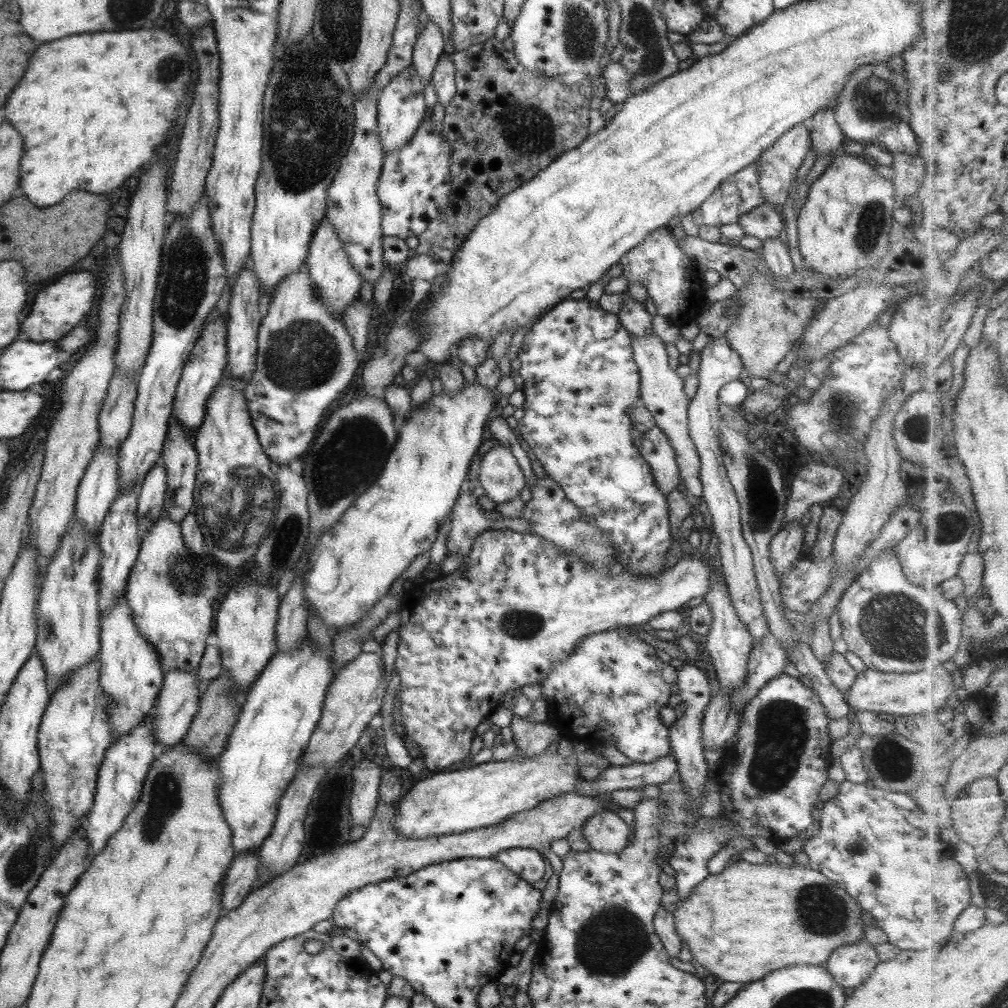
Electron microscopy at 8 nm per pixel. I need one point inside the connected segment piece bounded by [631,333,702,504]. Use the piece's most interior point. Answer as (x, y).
(660, 388)

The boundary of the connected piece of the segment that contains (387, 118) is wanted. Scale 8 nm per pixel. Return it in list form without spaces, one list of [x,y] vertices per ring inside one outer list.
[[[413,64],[405,66],[378,94],[376,102],[377,137],[384,155],[399,151],[413,137],[426,114],[424,86],[414,74]]]

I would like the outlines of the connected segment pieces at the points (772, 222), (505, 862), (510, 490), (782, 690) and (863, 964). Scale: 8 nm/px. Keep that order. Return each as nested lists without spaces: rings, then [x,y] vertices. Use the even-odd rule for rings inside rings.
[[[763,202],[760,206],[749,210],[745,215],[741,216],[738,224],[743,227],[745,236],[753,236],[753,238],[762,241],[765,238],[782,236],[783,221],[779,209]]]
[[[530,848],[499,851],[494,859],[530,885],[545,874],[542,854]]]
[[[499,443],[482,456],[476,480],[485,491],[485,498],[495,505],[517,498],[521,488],[526,485],[515,457],[509,448]]]
[[[785,672],[767,680],[757,695],[748,701],[742,710],[735,734],[738,739],[725,753],[717,774],[721,811],[716,818],[721,820],[721,826],[702,830],[693,828],[691,834],[679,835],[673,842],[674,852],[667,862],[676,874],[675,888],[679,899],[687,898],[693,888],[707,878],[707,860],[722,848],[733,832],[743,837],[761,836],[777,844],[793,836],[803,836],[815,828],[816,823],[810,812],[819,802],[819,788],[827,779],[826,769],[831,756],[828,722],[827,713],[812,690]]]
[[[862,941],[837,947],[824,962],[831,981],[844,988],[859,986],[879,963],[872,945]]]

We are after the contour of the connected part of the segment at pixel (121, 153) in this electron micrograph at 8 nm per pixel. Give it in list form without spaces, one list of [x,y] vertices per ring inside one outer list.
[[[127,30],[127,32],[97,32],[97,34],[75,34],[69,38],[59,38],[57,42],[47,42],[37,48],[37,54],[29,58],[29,70],[25,78],[17,84],[17,90],[9,96],[9,108],[5,104],[5,118],[21,130],[21,138],[25,138],[25,154],[21,158],[21,192],[31,200],[37,208],[46,208],[58,204],[71,190],[85,190],[91,194],[105,195],[117,188],[125,178],[129,178],[141,164],[153,154],[153,150],[163,144],[169,128],[175,124],[177,108],[181,106],[187,92],[194,58],[187,52],[177,37],[165,30]]]

